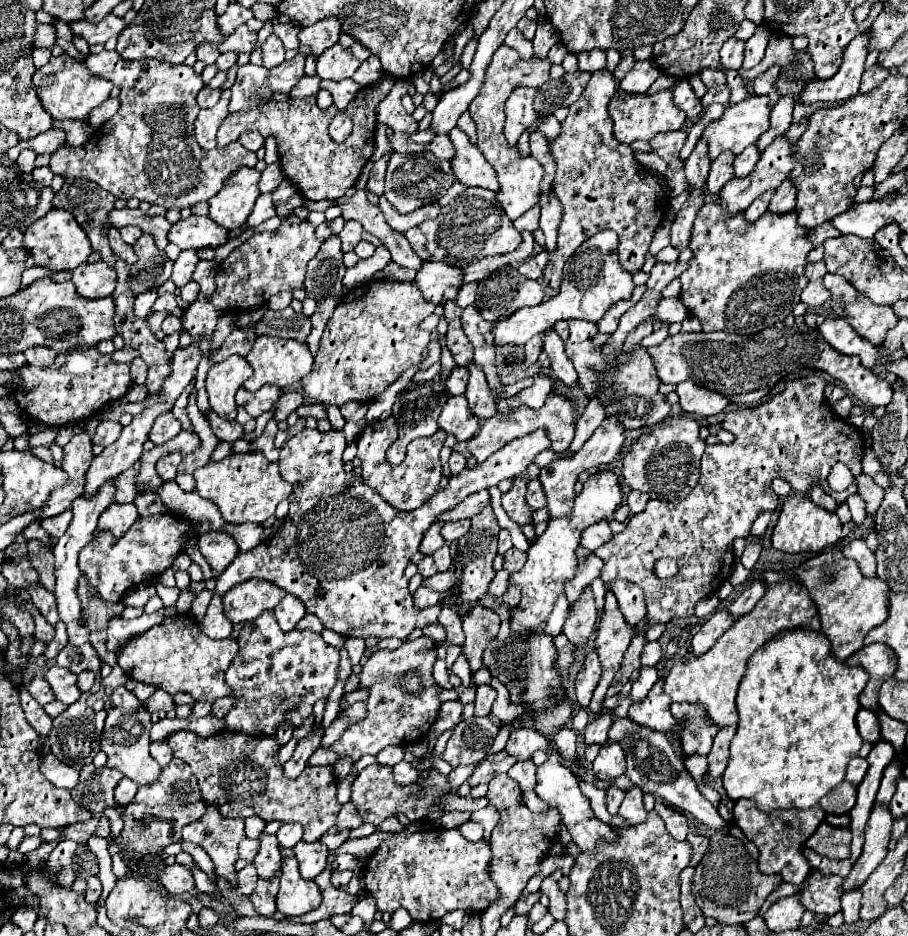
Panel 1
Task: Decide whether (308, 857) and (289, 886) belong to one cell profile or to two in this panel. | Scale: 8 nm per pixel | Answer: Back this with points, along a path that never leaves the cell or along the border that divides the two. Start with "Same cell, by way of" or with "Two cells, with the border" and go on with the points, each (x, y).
Two cells, with the border (294, 857), (296, 857), (296, 860), (299, 862), (299, 871), (302, 875), (302, 878), (304, 878), (304, 880), (314, 881)

